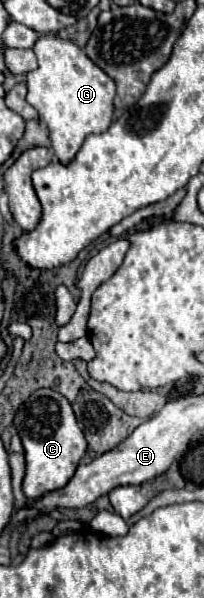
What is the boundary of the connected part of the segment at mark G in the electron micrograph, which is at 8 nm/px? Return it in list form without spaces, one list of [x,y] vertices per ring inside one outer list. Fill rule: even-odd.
[[[55,34],[41,36],[35,44],[35,56],[39,66],[27,74],[27,102],[39,112],[39,118],[49,128],[49,140],[53,146],[55,156],[61,160],[61,164],[69,164],[75,154],[79,152],[83,140],[87,134],[99,134],[105,132],[113,120],[113,98],[115,98],[115,82],[95,64],[89,60],[89,56],[83,52],[83,48],[75,46],[69,40],[61,40]]]

